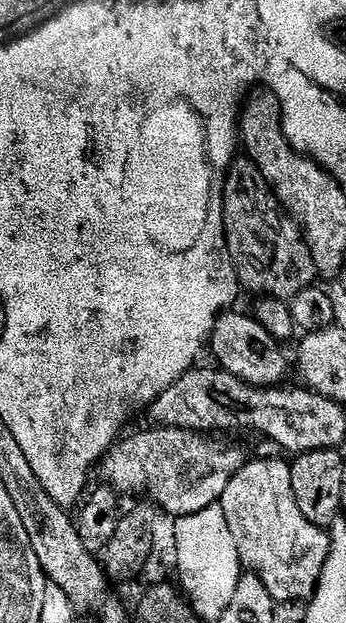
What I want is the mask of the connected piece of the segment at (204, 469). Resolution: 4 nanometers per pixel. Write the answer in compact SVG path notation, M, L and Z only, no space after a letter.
M160 426L150 430L154 431L142 431L131 439L119 438L101 461L101 482L113 487L122 497L149 497L173 517L200 513L200 509L219 502L224 489L228 489L228 481L248 461L248 455L240 448L217 443L214 440L217 438L197 431Z

